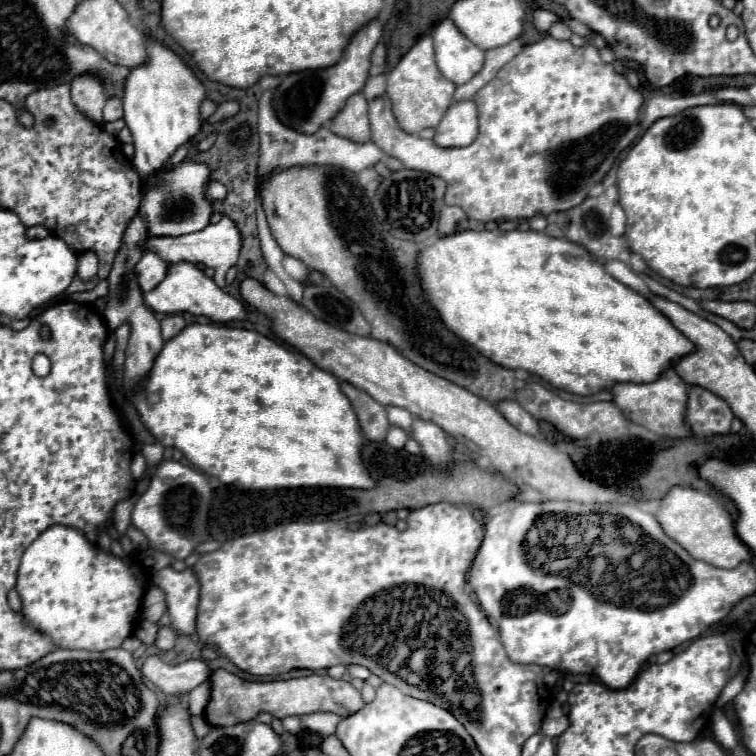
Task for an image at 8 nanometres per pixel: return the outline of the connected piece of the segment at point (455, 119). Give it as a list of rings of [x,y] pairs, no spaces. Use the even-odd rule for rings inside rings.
[[[461,101],[449,107],[441,123],[435,127],[435,145],[467,147],[477,137],[477,111],[473,101]]]

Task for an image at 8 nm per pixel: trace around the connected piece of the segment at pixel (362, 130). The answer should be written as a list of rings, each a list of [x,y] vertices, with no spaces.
[[[357,93],[353,95],[343,111],[331,119],[331,123],[325,125],[331,133],[351,139],[355,143],[365,143],[371,139],[371,127],[369,127],[369,117],[367,117],[367,99]]]

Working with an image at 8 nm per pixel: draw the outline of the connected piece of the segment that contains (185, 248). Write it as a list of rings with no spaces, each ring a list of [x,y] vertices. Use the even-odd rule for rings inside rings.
[[[223,217],[219,223],[209,223],[203,231],[197,231],[197,233],[189,233],[181,237],[151,237],[145,247],[157,253],[167,263],[187,261],[187,263],[203,263],[205,267],[211,267],[215,271],[213,281],[219,287],[225,287],[225,273],[231,265],[237,263],[239,251],[243,247],[243,237],[237,223],[229,217]]]

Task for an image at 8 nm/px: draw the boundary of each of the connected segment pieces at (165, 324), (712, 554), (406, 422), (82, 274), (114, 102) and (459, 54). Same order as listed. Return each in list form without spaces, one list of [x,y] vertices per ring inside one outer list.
[[[167,315],[161,319],[161,335],[165,341],[175,337],[185,327],[185,319],[181,315]]]
[[[673,487],[661,501],[655,511],[659,525],[665,535],[677,541],[693,559],[703,559],[715,567],[731,569],[743,561],[751,559],[749,549],[735,535],[735,525],[731,515],[705,491],[691,487]]]
[[[387,407],[387,415],[393,427],[403,429],[407,435],[411,435],[411,423],[413,423],[413,415],[401,407]]]
[[[91,251],[81,253],[79,263],[77,263],[77,277],[81,281],[89,281],[95,275],[97,275],[97,257],[95,257],[95,253],[91,253]]]
[[[109,97],[105,107],[103,107],[103,121],[109,123],[109,121],[117,121],[123,117],[123,103],[121,103],[121,97]]]
[[[451,19],[439,23],[433,33],[439,71],[455,85],[467,83],[485,61],[485,51],[473,45]]]

